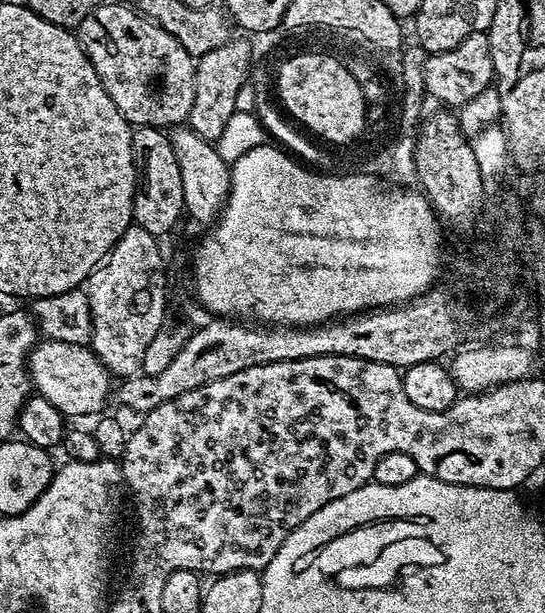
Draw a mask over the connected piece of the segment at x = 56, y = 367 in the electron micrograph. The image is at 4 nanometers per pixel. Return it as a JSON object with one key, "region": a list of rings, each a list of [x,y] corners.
{"region":[[[43,338],[31,349],[28,366],[33,390],[42,395],[44,401],[52,401],[52,405],[56,405],[56,409],[60,409],[64,417],[97,416],[102,413],[97,411],[104,410],[109,399],[111,402],[112,376],[89,346]]]}

